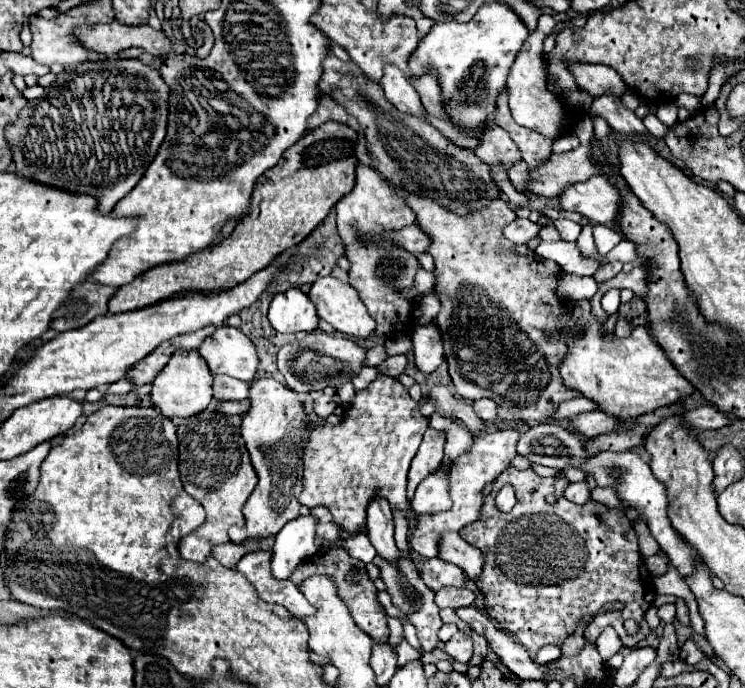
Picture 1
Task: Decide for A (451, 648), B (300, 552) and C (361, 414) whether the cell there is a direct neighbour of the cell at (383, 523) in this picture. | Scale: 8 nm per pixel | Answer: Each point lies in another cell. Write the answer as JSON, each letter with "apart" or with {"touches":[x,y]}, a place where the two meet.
{"A":"apart","B":"apart","C":{"touches":[371,501]}}

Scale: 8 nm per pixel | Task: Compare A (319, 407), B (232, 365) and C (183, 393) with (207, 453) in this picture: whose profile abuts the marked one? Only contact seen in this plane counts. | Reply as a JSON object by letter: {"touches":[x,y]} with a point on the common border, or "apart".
{"A":"apart","B":"apart","C":{"touches":[196,413]}}

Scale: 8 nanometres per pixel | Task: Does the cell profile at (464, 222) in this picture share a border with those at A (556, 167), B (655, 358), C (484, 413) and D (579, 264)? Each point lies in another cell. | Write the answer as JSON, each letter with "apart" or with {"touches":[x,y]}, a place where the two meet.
{"A":"apart","B":{"touches":[559,373]},"C":{"touches":[491,400]},"D":{"touches":[547,259]}}

